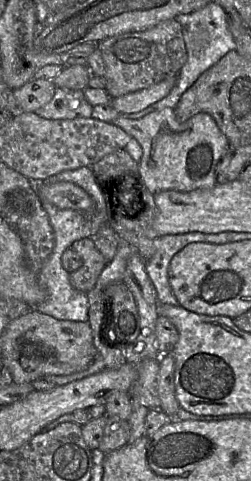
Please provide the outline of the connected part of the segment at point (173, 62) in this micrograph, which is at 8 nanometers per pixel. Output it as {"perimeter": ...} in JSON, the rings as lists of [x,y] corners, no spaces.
{"perimeter":[[[168,19],[139,32],[127,32],[106,38],[97,44],[106,79],[105,89],[111,98],[152,86],[171,76],[177,76],[185,65],[187,52],[181,25]]]}

